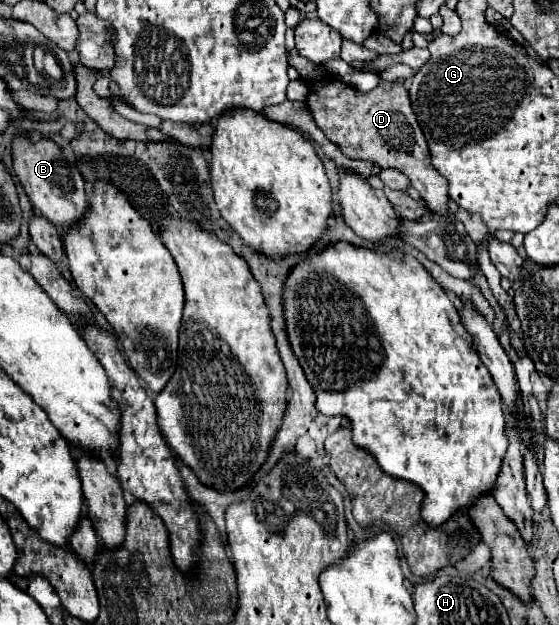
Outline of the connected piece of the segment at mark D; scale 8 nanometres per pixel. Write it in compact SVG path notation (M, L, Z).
M324 77L310 89L306 103L316 125L334 145L338 145L346 157L366 159L380 167L392 167L404 173L418 189L430 211L438 215L450 213L448 183L430 163L430 151L424 133L414 117L408 91L402 85L380 81L370 93L360 93L340 79Z

